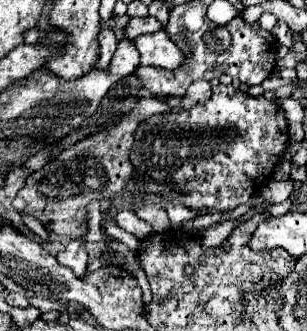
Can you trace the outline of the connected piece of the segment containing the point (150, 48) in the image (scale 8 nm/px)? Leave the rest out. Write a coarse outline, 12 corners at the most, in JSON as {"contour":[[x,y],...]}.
{"contour":[[165,30],[133,40],[141,66],[175,70],[183,52]]}

